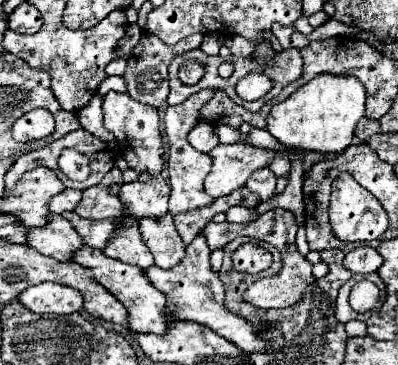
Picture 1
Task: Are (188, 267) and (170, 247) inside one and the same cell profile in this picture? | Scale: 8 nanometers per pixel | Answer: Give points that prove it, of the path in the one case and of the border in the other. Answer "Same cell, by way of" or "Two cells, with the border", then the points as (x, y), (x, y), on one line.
Two cells, with the border (154, 265), (157, 265), (159, 268), (165, 270), (168, 270), (169, 268), (174, 268), (185, 257), (186, 245)

